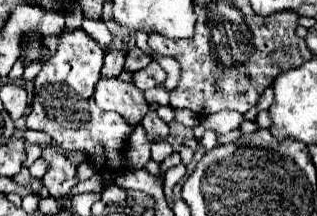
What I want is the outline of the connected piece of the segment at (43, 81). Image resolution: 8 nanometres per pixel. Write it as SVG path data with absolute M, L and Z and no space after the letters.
M74 28L72 32L62 34L56 52L34 78L32 112L26 116L24 126L28 130L46 132L62 152L82 150L92 162L96 162L100 172L118 176L126 168L124 140L132 134L132 128L124 122L124 118L120 118L120 114L104 112L94 102L94 86L100 80L102 58L104 50L84 28Z

